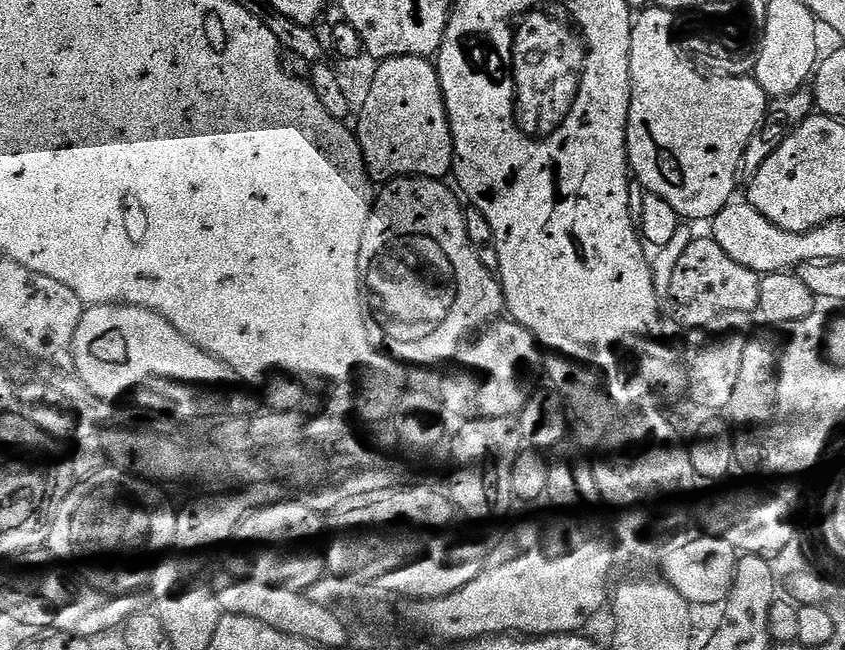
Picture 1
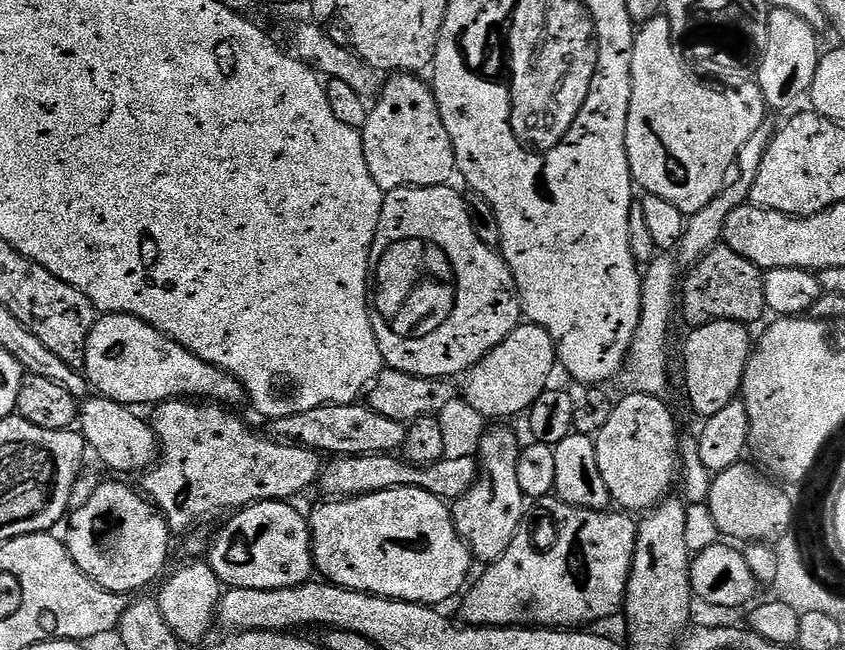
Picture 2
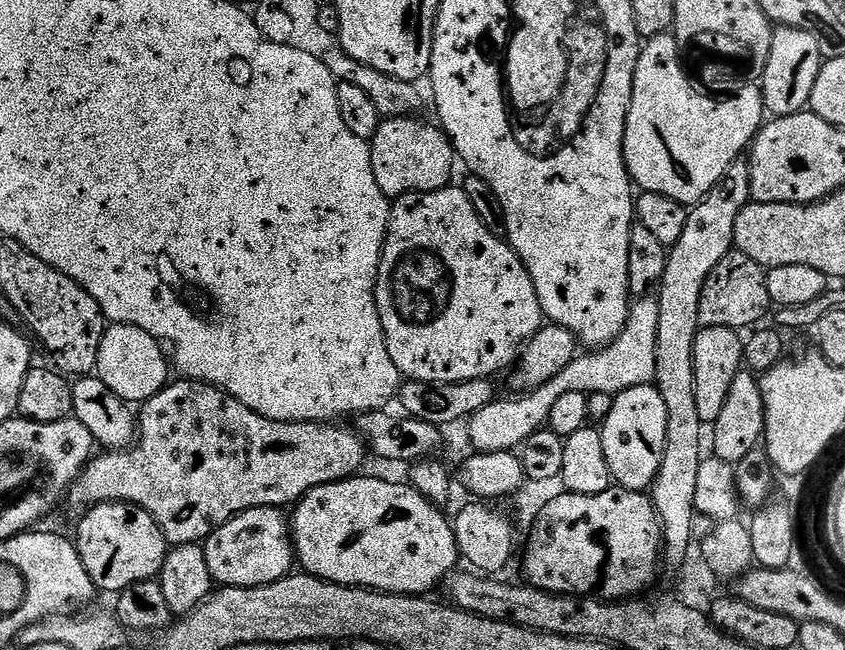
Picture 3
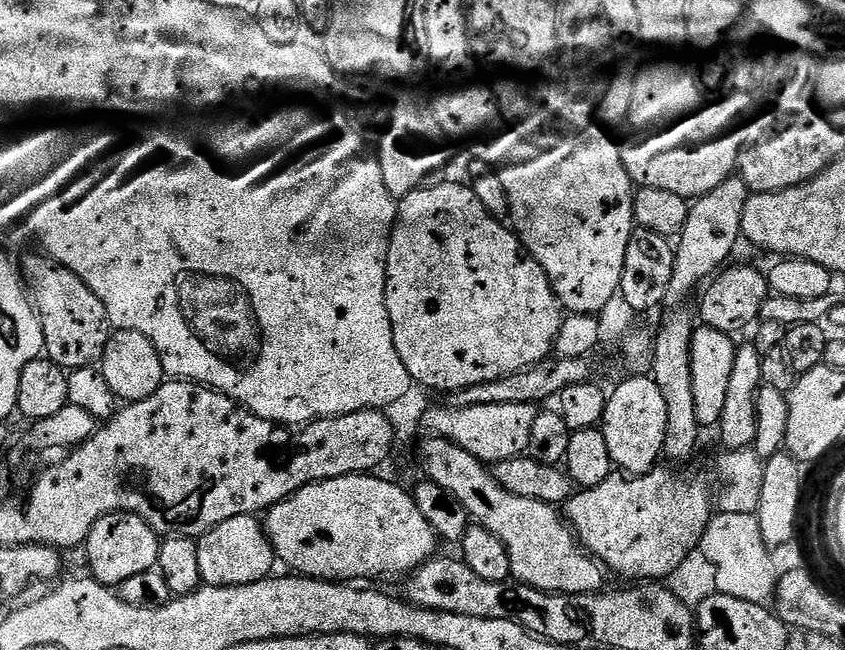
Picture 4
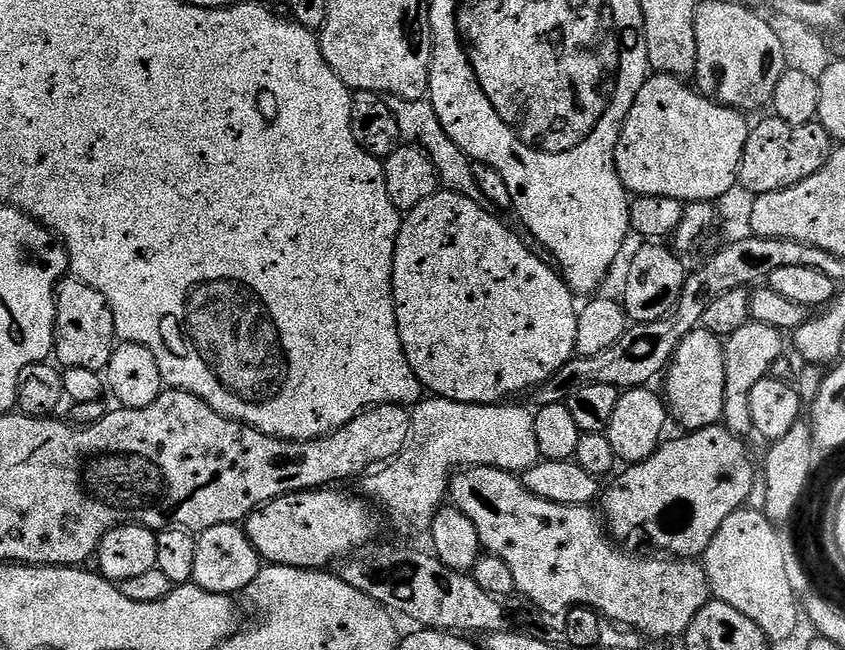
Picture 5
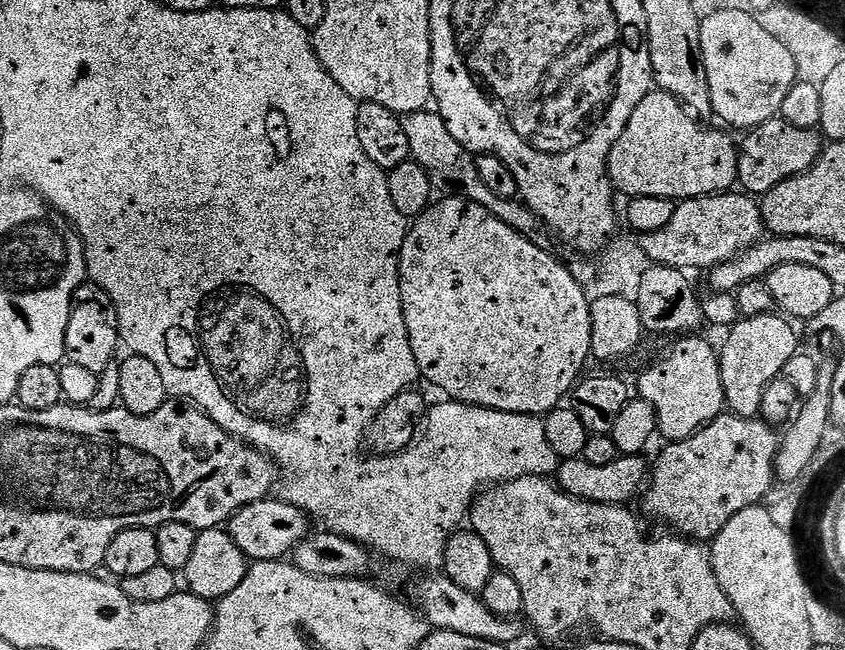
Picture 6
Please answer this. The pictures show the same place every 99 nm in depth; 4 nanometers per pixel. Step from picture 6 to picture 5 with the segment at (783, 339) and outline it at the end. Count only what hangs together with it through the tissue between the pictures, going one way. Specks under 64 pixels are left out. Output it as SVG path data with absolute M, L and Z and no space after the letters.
M744 324L742 330L734 330L734 334L724 340L724 361L726 362L726 398L724 399L723 425L729 428L738 437L747 437L747 432L753 431L752 419L750 418L750 390L754 390L757 382L773 371L776 359L784 352L785 337L776 328L753 324Z

